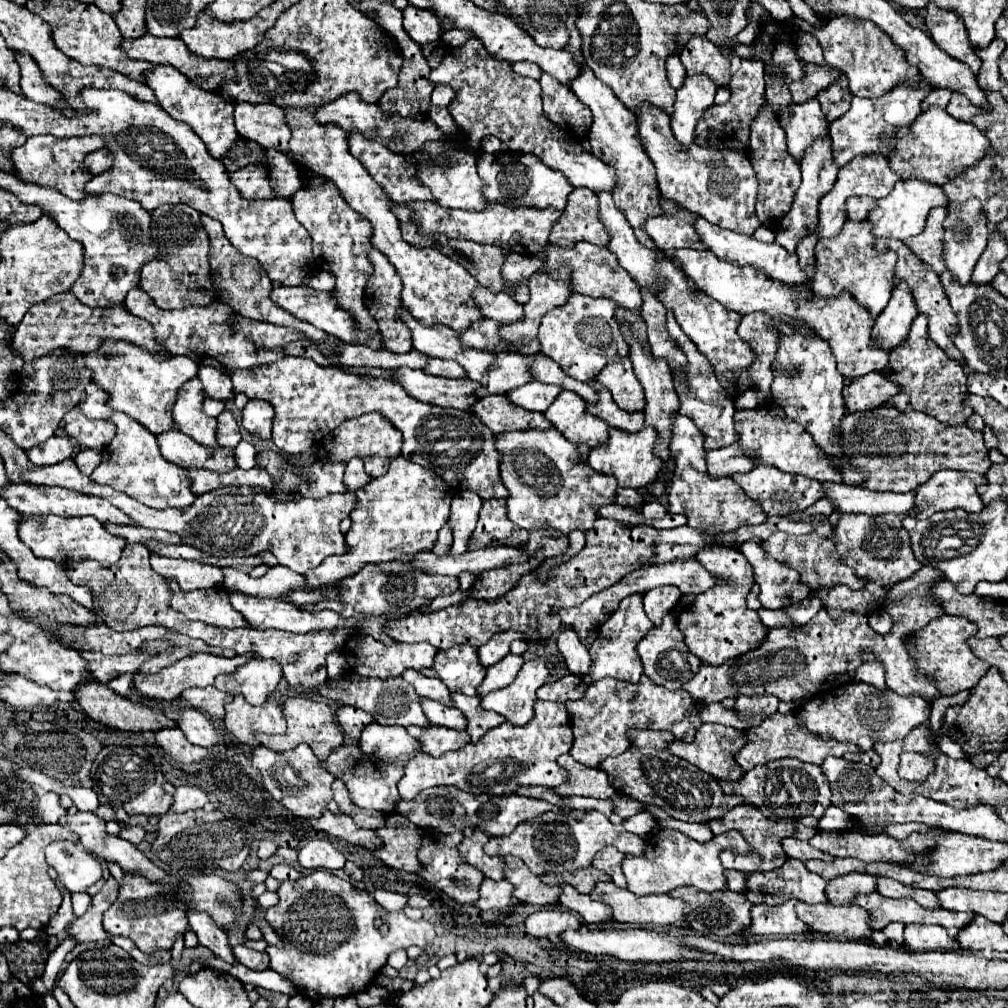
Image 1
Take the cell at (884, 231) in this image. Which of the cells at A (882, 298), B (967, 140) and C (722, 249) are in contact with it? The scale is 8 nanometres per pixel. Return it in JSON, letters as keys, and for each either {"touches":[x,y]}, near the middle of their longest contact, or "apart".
{"A":{"touches":[872,228]},"B":{"touches":[923,180]},"C":"apart"}

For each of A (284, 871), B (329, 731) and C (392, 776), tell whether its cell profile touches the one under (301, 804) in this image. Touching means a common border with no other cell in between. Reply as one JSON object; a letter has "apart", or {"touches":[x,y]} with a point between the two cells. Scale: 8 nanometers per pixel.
{"A":"apart","B":{"touches":[293,748]},"C":{"touches":[326,770]}}

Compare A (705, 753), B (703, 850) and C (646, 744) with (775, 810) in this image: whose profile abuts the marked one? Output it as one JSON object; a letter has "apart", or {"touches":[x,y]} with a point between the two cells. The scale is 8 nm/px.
{"A":{"touches":[733,780]},"B":"apart","C":{"touches":[733,794]}}

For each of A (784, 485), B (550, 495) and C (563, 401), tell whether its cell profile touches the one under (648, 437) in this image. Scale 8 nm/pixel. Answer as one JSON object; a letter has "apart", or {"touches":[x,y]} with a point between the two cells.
{"A":"apart","B":{"touches":[602,472]},"C":{"touches":[604,443]}}

